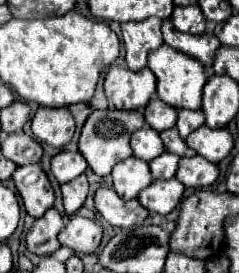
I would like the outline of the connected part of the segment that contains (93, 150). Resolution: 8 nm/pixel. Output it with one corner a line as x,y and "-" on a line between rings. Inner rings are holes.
115,109
93,111
81,129
81,135
77,141
79,153
85,157
85,161
97,175
109,175
115,163
125,161
127,157
133,155
129,147
129,139
143,123
145,119
139,111
115,111

